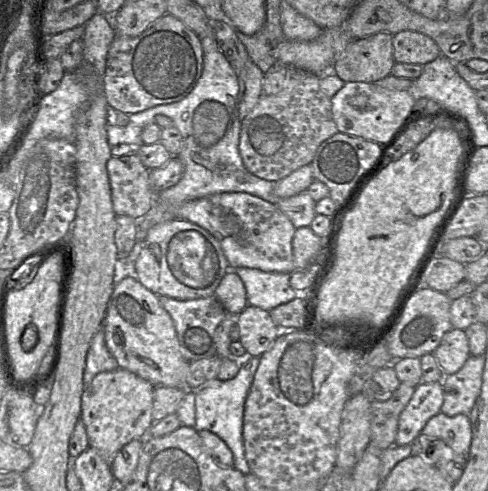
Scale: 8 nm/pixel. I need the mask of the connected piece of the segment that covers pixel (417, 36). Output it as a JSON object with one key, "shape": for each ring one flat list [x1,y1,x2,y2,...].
{"shape":[[407,30,394,34,392,44,396,63,424,66,441,54,441,50,433,39,416,31]]}

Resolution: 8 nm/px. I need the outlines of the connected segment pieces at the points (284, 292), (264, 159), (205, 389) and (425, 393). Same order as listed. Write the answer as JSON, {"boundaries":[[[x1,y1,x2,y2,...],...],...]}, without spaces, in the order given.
{"boundaries":[[[231,268,242,280,249,305,270,311,302,296,290,285,290,274,282,272,264,272,258,269]],[[288,68,288,86,277,95,262,95,241,121,239,153,253,175,277,182,311,164,320,144,338,133,331,99,321,90,319,76]],[[250,357,241,365,234,378,226,381,215,378,195,390,194,428,198,431,209,430,221,438,233,454,234,468,239,470,243,475,251,473,245,458,243,443,244,405,259,363,259,357]],[[421,382,398,420,395,445,409,445,420,434,430,418,441,412,442,382]]]}

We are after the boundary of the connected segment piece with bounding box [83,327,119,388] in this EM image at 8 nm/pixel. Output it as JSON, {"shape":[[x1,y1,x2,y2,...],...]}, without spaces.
{"shape":[[101,327,91,340,86,356,83,375,84,388,89,386,100,372,114,371,119,368,115,357,109,352,105,343,105,333]]}

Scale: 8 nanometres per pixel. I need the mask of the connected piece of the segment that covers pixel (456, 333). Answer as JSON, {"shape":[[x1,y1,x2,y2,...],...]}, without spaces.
{"shape":[[452,328,445,333,433,355,444,376,458,372,470,356,465,330]]}

